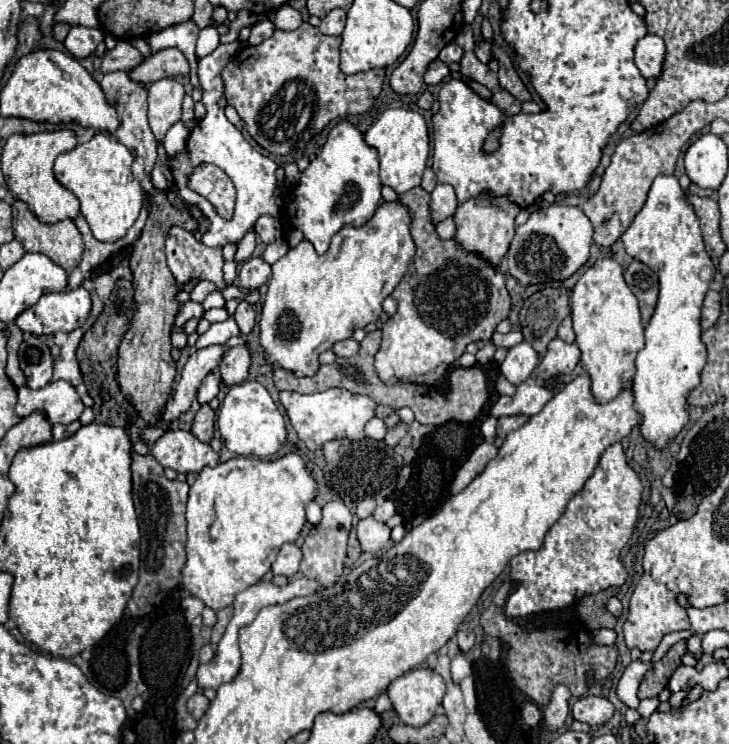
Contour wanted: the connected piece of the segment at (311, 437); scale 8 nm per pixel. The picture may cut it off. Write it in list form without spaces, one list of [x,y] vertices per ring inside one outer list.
[[[326,389],[320,393],[296,393],[296,391],[280,391],[280,403],[286,409],[286,415],[298,433],[298,437],[306,443],[310,451],[320,449],[326,441],[332,439],[364,439],[364,425],[370,417],[374,417],[376,403],[368,395],[356,395],[346,389]]]

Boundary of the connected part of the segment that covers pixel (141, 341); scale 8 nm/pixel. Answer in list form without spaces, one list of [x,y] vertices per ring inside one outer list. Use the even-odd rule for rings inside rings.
[[[156,189],[152,193],[152,209],[150,209],[146,227],[142,229],[140,239],[132,245],[130,269],[134,273],[136,311],[120,343],[120,357],[118,357],[120,391],[130,401],[134,411],[148,425],[156,425],[160,421],[164,405],[172,393],[172,383],[176,379],[176,363],[170,357],[170,351],[172,351],[170,333],[174,327],[174,315],[180,309],[180,303],[174,299],[180,287],[176,287],[176,281],[172,279],[172,273],[166,265],[166,255],[164,255],[164,239],[170,227],[174,225],[194,231],[196,221],[190,219],[188,215],[182,215],[178,209],[174,209],[168,203],[166,195]]]

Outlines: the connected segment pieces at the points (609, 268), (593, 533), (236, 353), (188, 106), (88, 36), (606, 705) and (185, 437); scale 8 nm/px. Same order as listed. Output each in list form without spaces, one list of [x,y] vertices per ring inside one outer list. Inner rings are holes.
[[[606,257],[598,259],[578,279],[570,295],[572,323],[576,331],[576,345],[582,351],[580,363],[592,381],[592,395],[596,403],[608,403],[630,387],[634,375],[636,353],[644,347],[644,327],[640,321],[638,299],[628,289],[622,267]]]
[[[620,443],[610,445],[602,453],[594,469],[594,475],[587,480],[584,489],[570,499],[562,517],[546,533],[544,545],[536,551],[522,551],[510,561],[510,577],[514,581],[514,587],[506,599],[504,613],[508,617],[526,617],[540,611],[556,611],[568,607],[570,603],[576,603],[584,595],[592,595],[614,585],[620,587],[628,577],[626,569],[620,563],[620,549],[628,543],[634,531],[640,499],[642,499],[642,483],[638,475],[628,467],[622,445]]]
[[[232,347],[226,349],[222,361],[220,361],[220,379],[228,387],[244,383],[248,379],[248,367],[250,367],[250,351],[248,347]]]
[[[190,95],[184,97],[184,105],[182,105],[182,121],[186,123],[186,127],[194,125],[194,101]]]
[[[70,27],[68,31],[68,37],[64,39],[64,45],[66,49],[82,59],[82,57],[88,57],[92,55],[92,51],[96,49],[98,43],[104,41],[104,31],[102,29],[92,29],[92,27]]]
[[[586,695],[572,703],[570,713],[576,721],[584,721],[594,727],[594,725],[604,725],[614,715],[614,707],[606,697]]]
[[[168,429],[154,445],[152,445],[152,457],[166,469],[174,469],[176,473],[190,473],[190,471],[202,471],[204,467],[218,465],[218,453],[212,451],[208,443],[200,443],[192,433],[182,429]]]

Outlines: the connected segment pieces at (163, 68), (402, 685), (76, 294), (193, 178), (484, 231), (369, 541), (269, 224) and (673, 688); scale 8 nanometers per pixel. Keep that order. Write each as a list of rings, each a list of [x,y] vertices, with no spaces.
[[[162,49],[162,51],[154,53],[150,59],[146,59],[144,63],[140,63],[138,67],[134,67],[128,75],[136,83],[150,85],[164,77],[188,75],[188,71],[190,71],[190,67],[188,67],[184,53],[180,53],[178,49]]]
[[[428,667],[408,671],[388,687],[396,713],[412,727],[422,727],[436,715],[436,709],[442,705],[444,691],[446,685],[442,677]]]
[[[78,287],[74,291],[48,293],[48,295],[42,295],[36,305],[32,305],[24,313],[20,313],[14,323],[20,327],[20,331],[32,333],[32,335],[52,335],[56,331],[68,331],[70,333],[70,331],[74,331],[86,323],[88,313],[90,313],[90,305],[92,305],[90,293],[84,287]]]
[[[196,165],[188,175],[188,187],[207,198],[222,219],[233,216],[236,189],[228,175],[224,175],[216,165]]]
[[[482,193],[474,199],[468,199],[458,207],[458,211],[454,215],[456,229],[458,229],[456,241],[466,251],[476,251],[476,253],[484,255],[484,259],[488,259],[492,265],[498,265],[514,237],[514,229],[516,229],[514,219],[520,211],[522,209],[508,197],[494,197],[492,193]]]
[[[374,517],[360,519],[356,531],[362,551],[380,551],[390,541],[390,527]]]
[[[262,215],[258,221],[256,221],[256,233],[260,235],[260,239],[264,243],[272,243],[276,241],[278,237],[278,229],[276,229],[276,219],[270,217],[270,215]]]
[[[680,665],[674,675],[670,677],[670,693],[678,693],[678,691],[684,691],[688,687],[692,687],[692,675],[696,673],[694,667],[686,667],[686,665]]]

